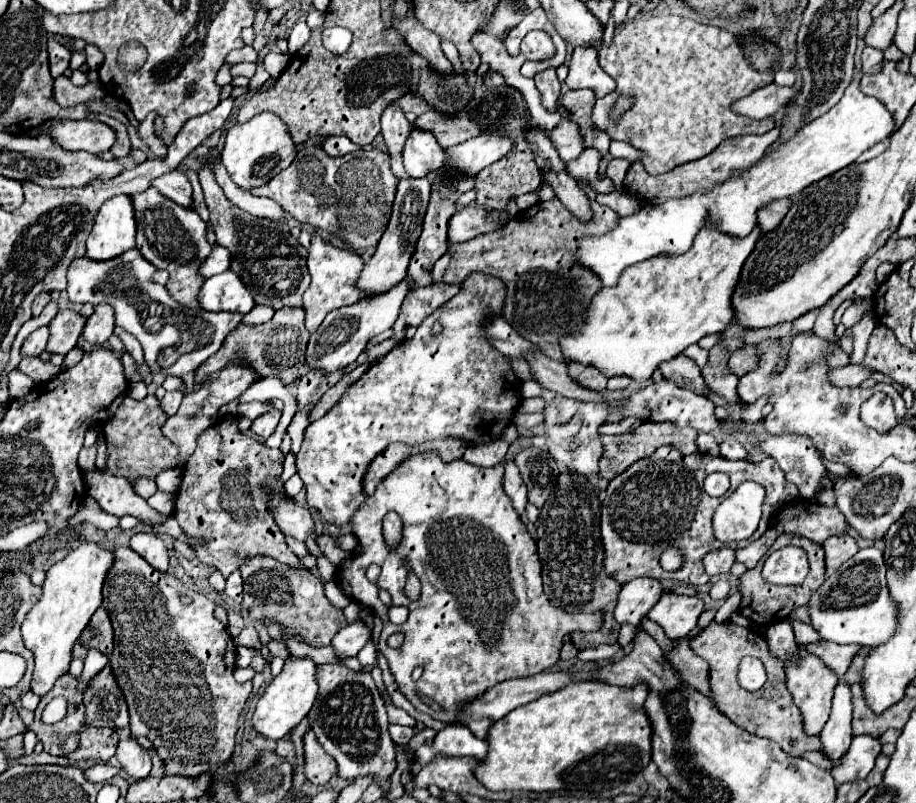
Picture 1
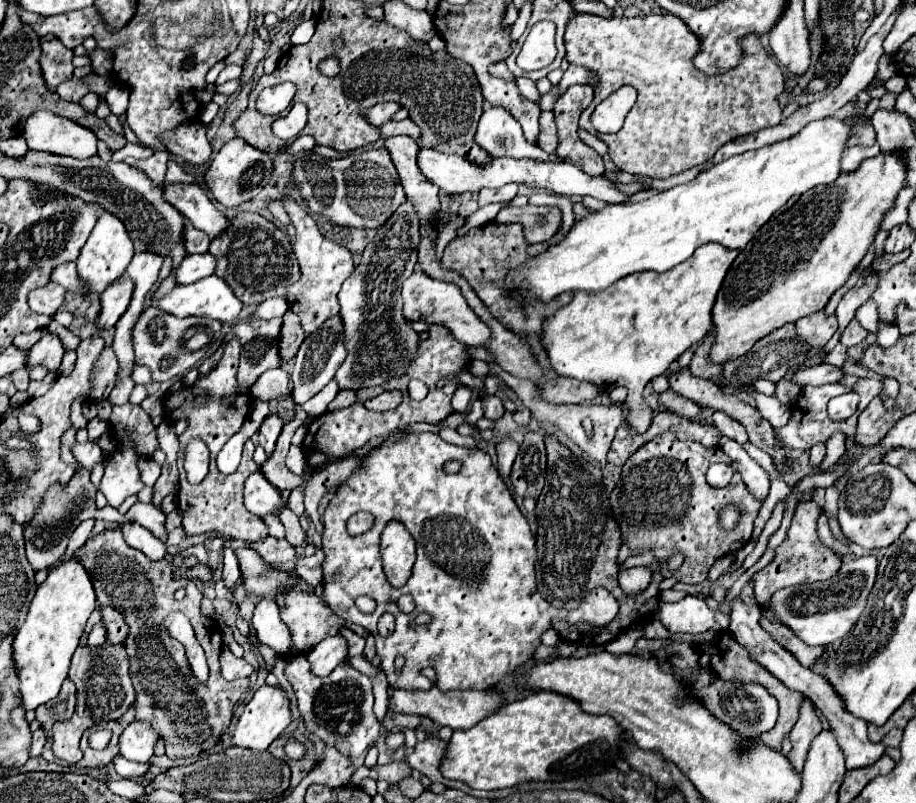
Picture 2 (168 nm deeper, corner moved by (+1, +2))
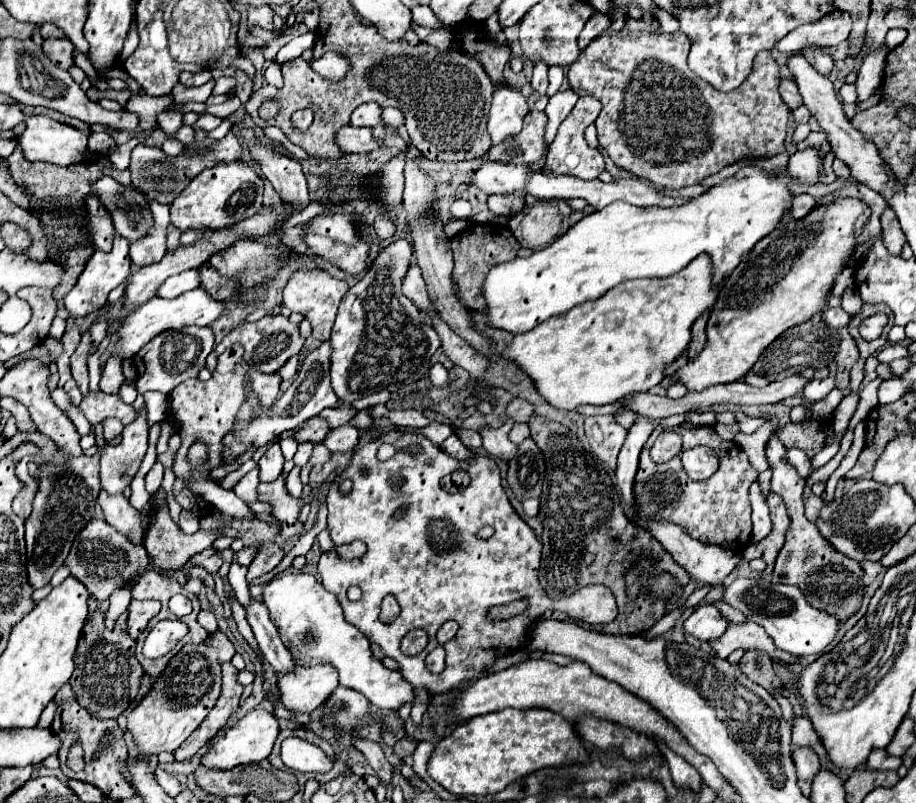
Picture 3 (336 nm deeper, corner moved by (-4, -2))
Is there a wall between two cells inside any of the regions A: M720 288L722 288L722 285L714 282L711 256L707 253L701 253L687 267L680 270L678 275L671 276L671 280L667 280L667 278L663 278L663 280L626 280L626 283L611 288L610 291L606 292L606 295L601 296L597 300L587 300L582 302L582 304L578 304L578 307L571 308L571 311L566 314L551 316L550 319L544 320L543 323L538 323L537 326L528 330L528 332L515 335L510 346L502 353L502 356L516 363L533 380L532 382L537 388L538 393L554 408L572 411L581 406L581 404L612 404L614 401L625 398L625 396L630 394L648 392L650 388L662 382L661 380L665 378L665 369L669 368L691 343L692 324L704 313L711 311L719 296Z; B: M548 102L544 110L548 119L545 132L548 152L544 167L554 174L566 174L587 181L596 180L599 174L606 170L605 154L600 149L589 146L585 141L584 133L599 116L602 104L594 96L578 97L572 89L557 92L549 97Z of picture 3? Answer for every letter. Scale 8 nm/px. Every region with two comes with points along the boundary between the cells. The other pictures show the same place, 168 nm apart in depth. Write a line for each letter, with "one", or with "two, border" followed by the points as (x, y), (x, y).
A: one
B: two, border (578, 97), (573, 107), (558, 125), (550, 145)

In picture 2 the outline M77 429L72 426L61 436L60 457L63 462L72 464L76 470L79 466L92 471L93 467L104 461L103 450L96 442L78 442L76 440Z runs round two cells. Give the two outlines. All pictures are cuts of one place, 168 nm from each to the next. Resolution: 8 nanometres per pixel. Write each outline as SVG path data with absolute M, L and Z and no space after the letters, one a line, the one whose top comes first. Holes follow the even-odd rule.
M72 426L64 434L61 436L60 441L60 457L62 458L63 462L67 464L72 464L76 470L78 470L80 464L76 462L76 458L72 456L72 446L76 443L76 434L78 433L77 429Z
M78 442L72 446L72 456L76 458L76 462L87 468L87 471L92 471L93 467L104 461L103 450L100 449L96 442Z

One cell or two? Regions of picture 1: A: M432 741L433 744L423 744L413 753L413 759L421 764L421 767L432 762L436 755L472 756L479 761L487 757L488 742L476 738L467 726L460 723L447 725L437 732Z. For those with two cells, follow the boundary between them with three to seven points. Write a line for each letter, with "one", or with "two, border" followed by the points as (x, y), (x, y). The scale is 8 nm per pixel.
A: one

